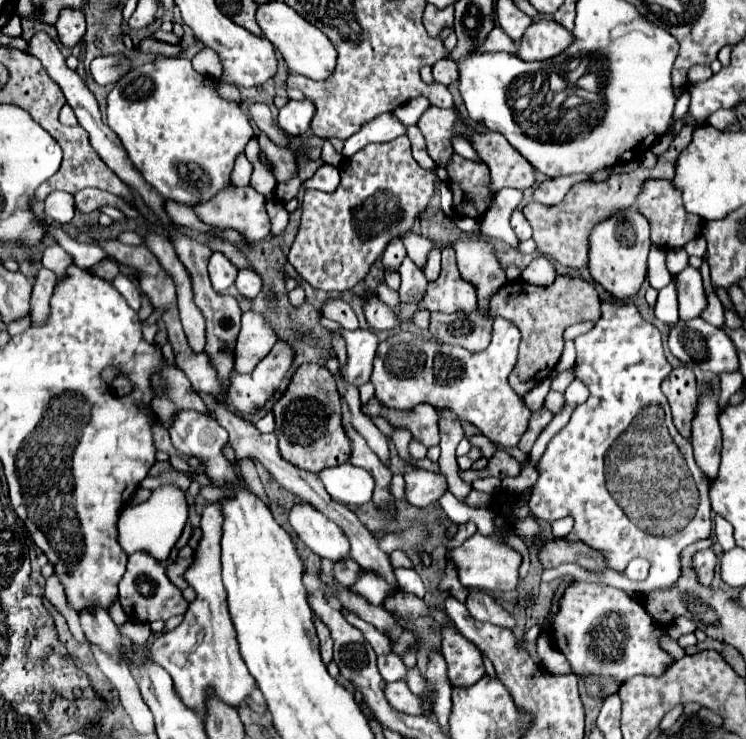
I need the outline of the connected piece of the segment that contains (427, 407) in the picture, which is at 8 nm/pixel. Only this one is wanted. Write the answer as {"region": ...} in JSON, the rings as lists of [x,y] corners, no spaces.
{"region":[[[371,398],[365,406],[361,406],[365,416],[383,416],[395,430],[409,430],[413,440],[423,446],[439,444],[439,428],[437,428],[437,412],[431,404],[419,404],[411,410],[395,410],[383,406],[377,398]]]}

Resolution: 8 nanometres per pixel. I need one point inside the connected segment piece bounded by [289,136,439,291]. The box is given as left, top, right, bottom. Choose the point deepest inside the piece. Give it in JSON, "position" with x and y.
{"position":[383,190]}

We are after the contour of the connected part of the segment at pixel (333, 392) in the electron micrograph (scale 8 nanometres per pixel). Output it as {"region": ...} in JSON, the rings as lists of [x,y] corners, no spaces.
{"region":[[[303,364],[295,372],[287,392],[273,406],[275,434],[279,438],[279,452],[291,464],[321,472],[345,464],[351,458],[351,440],[341,424],[341,394],[335,376],[321,364]]]}

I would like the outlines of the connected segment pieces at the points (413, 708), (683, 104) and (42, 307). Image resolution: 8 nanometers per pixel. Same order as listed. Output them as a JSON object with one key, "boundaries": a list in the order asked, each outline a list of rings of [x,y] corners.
{"boundaries":[[[[401,678],[401,680],[397,680],[397,682],[387,682],[387,684],[383,686],[383,692],[385,692],[387,702],[389,702],[395,710],[405,712],[405,714],[423,714],[423,712],[421,712],[421,698],[415,696],[415,694],[409,690],[405,678]]],[[[685,90],[675,104],[673,112],[673,122],[671,123],[671,128],[669,128],[666,134],[672,131],[675,121],[680,119],[686,114],[689,107],[689,103],[690,103],[690,93],[688,90]]],[[[41,268],[31,292],[31,324],[41,326],[49,318],[49,300],[55,288],[55,274],[47,268]]]]}

